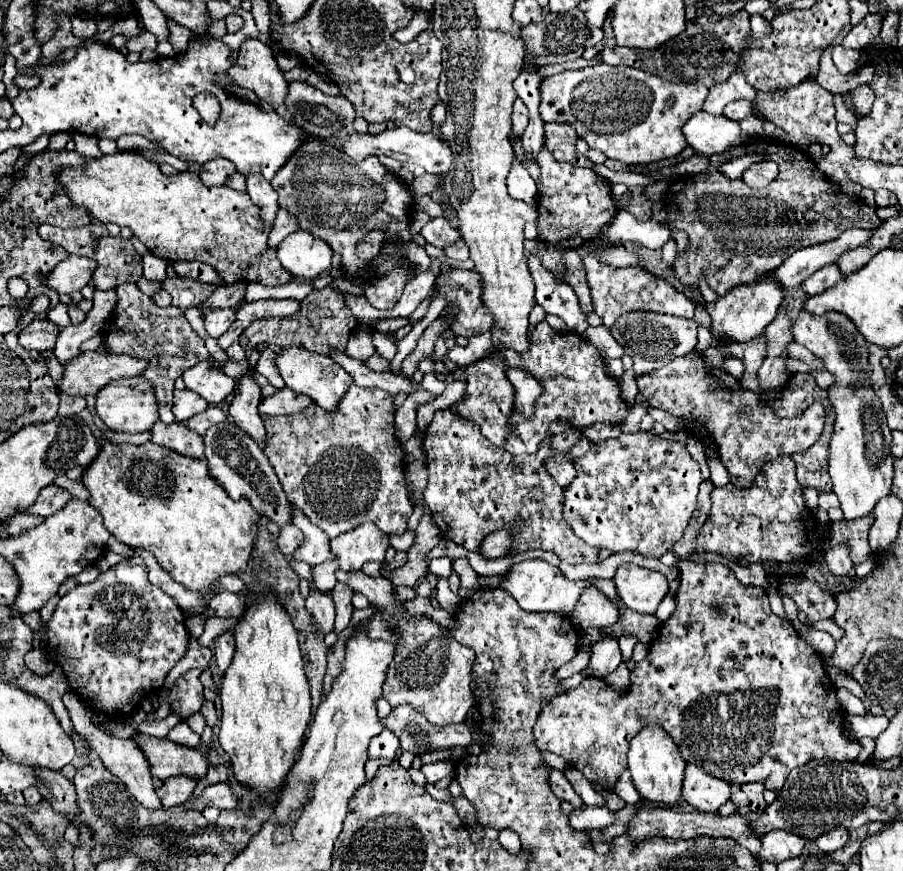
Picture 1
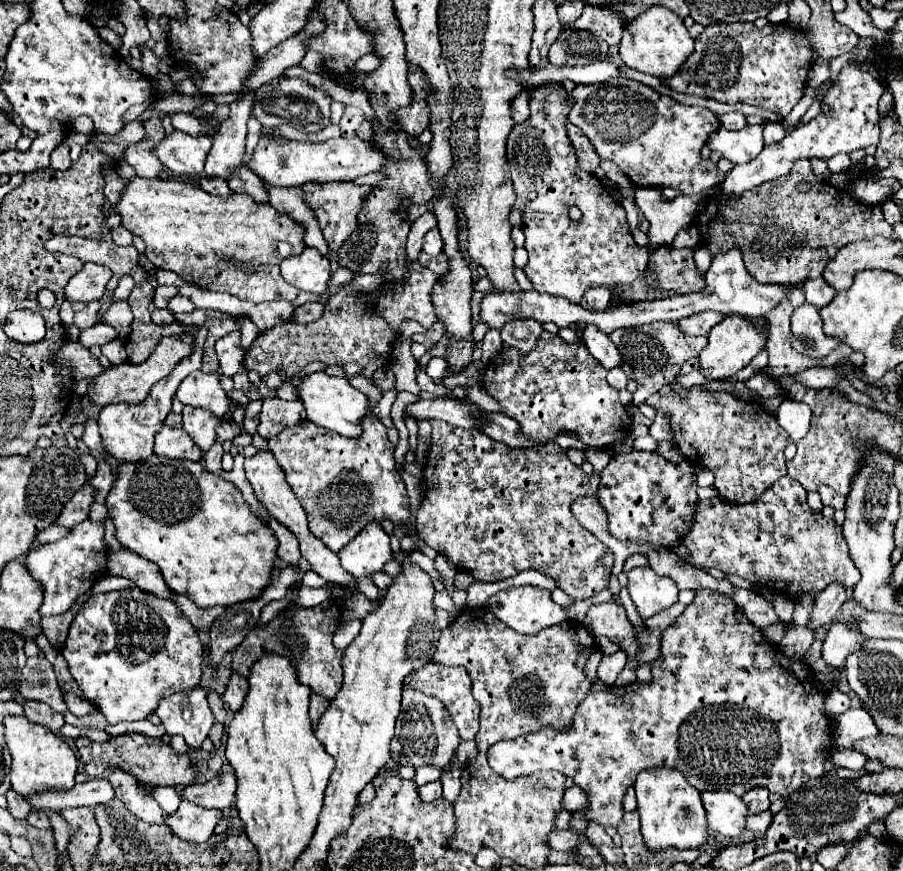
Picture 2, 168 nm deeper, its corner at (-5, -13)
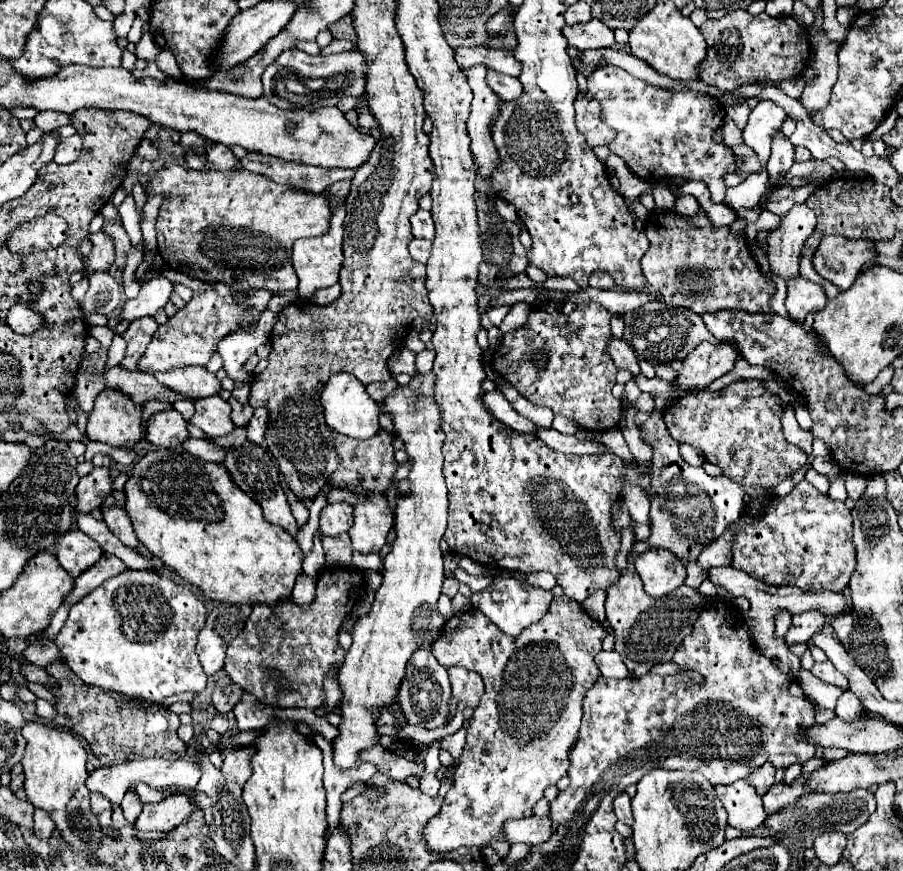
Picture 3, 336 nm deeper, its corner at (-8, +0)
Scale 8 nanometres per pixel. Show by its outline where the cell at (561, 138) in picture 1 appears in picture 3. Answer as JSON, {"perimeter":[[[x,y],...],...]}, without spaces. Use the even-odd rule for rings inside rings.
{"perimeter":[[[578,96],[576,102],[576,128],[580,134],[584,134],[586,144],[590,148],[606,146],[614,140],[616,132],[604,124],[602,120],[602,106],[592,96]]]}

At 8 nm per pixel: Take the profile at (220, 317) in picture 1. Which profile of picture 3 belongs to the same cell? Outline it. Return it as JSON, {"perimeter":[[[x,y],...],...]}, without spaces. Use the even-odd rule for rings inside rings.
{"perimeter":[[[266,310],[254,332],[234,332],[234,336],[226,336],[226,340],[218,344],[218,354],[224,358],[224,370],[228,378],[238,384],[254,382],[254,374],[244,370],[244,364],[252,354],[256,354],[256,348],[268,340],[276,320],[278,316],[272,310]]]}

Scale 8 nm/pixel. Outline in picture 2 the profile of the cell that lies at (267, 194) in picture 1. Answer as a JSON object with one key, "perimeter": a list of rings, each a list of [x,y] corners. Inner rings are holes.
{"perimeter":[[[241,165],[237,169],[237,175],[231,177],[229,181],[229,187],[235,191],[235,193],[245,193],[249,195],[255,203],[259,205],[267,205],[269,203],[269,195],[267,195],[267,187],[263,185],[263,181],[251,173],[251,169],[247,169],[245,165]]]}

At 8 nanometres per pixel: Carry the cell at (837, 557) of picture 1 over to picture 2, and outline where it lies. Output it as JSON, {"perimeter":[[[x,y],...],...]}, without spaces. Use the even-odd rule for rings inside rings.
{"perimeter":[[[833,583],[833,585],[827,585],[827,589],[823,589],[819,595],[817,595],[817,603],[813,607],[813,613],[811,613],[811,621],[809,621],[809,629],[819,629],[819,627],[825,627],[833,621],[835,613],[839,611],[839,607],[845,603],[847,599],[847,587],[843,583]]]}

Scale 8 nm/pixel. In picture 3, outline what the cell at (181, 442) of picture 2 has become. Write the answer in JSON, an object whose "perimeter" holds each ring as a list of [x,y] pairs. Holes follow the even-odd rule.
{"perimeter":[[[174,408],[156,412],[146,424],[146,440],[158,448],[174,448],[186,438],[186,420]]]}

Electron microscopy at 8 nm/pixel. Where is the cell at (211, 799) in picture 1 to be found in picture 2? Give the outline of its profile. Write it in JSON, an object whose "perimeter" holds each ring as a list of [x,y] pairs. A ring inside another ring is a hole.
{"perimeter":[[[181,801],[179,809],[167,817],[167,825],[177,837],[203,843],[213,835],[213,829],[221,821],[223,813],[219,809],[203,809],[199,805],[191,805],[189,801]]]}

